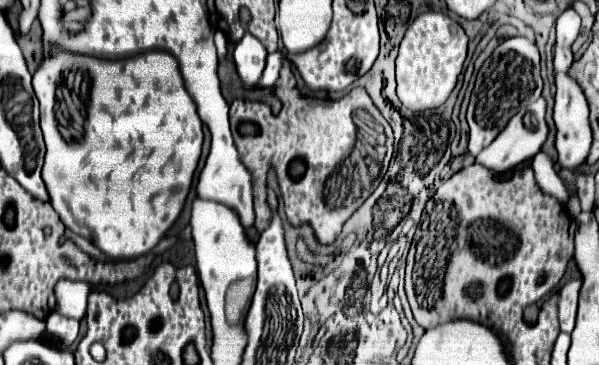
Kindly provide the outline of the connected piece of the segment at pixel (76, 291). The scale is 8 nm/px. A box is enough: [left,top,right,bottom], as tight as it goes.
[56,280,90,320]

